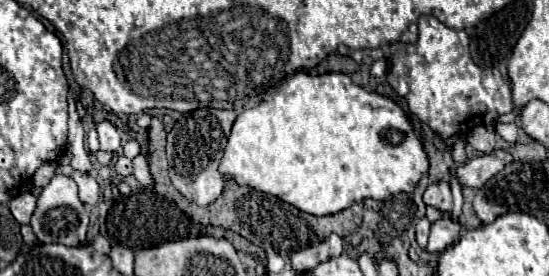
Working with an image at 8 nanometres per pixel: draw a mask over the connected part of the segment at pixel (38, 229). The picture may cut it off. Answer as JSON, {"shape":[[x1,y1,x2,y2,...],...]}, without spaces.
{"shape":[[57,174,51,178,51,182,43,188,37,208,31,216,31,228,33,234,37,236,39,242,43,244,63,244,63,246,79,246,85,244,87,238,87,226,89,226,89,216,83,208,83,202,77,196,77,184,63,174]]}

